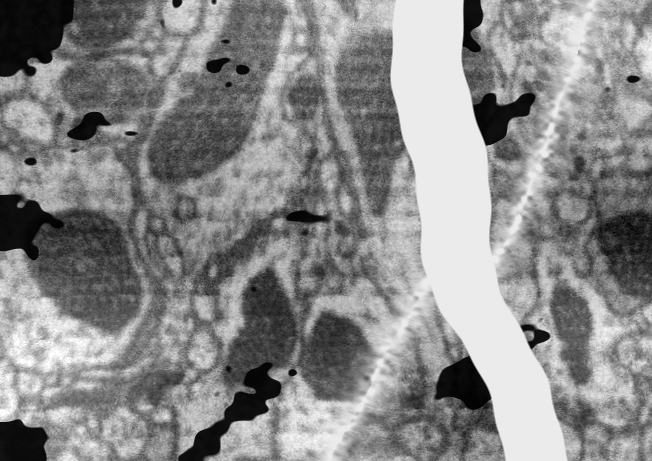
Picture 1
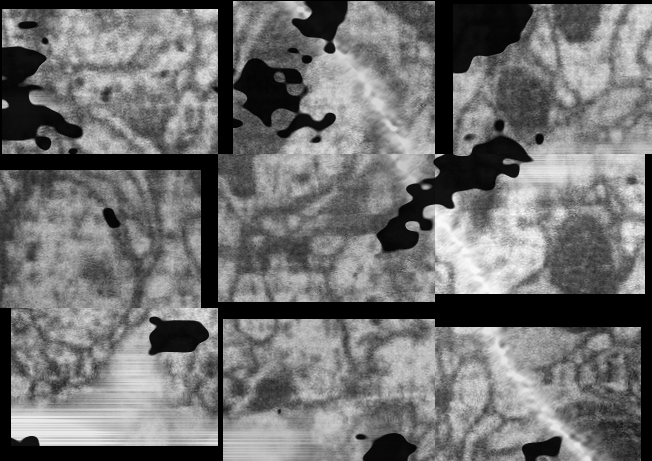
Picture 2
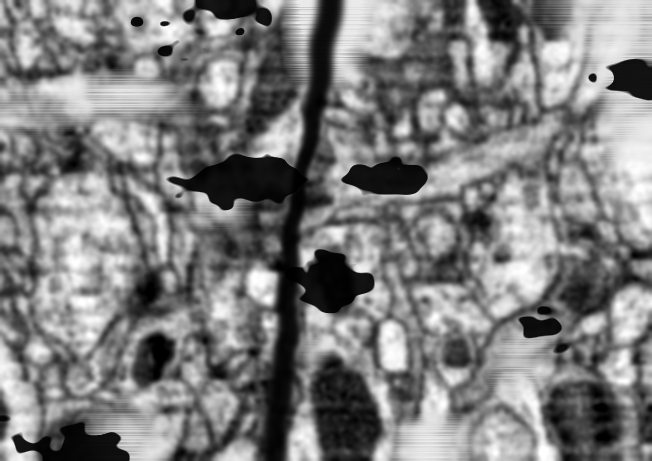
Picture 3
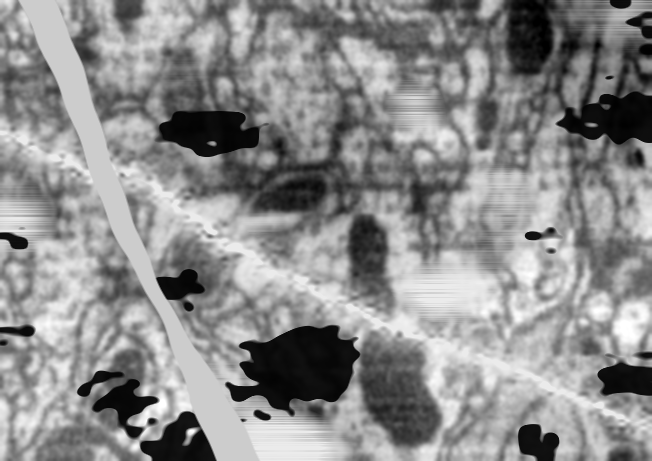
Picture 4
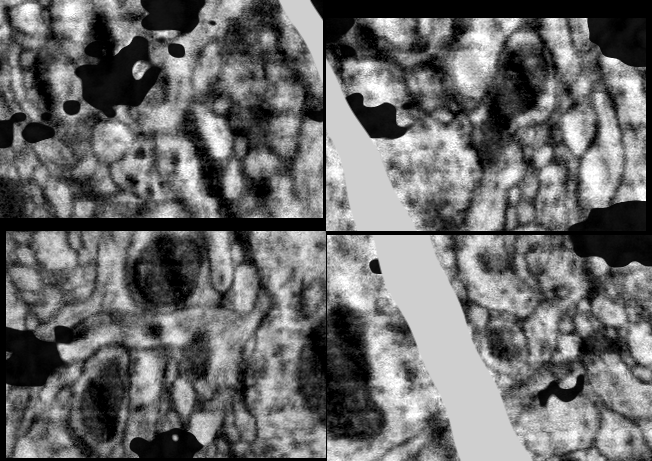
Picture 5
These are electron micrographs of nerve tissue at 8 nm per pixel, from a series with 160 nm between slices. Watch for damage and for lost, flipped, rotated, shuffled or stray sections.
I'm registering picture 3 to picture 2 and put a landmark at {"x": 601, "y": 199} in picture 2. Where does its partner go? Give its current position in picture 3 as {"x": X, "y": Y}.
{"x": 601, "y": 219}

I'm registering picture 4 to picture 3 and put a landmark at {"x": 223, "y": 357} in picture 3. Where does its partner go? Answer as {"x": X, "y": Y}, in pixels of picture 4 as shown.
{"x": 215, "y": 354}

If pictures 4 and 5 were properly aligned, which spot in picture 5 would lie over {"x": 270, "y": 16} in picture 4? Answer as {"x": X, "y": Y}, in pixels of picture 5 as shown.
{"x": 243, "y": 23}

